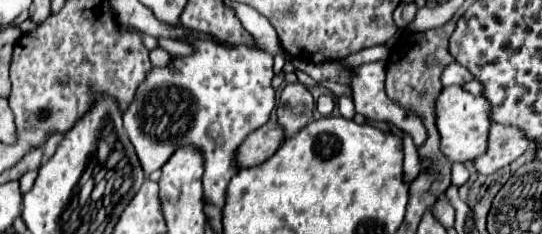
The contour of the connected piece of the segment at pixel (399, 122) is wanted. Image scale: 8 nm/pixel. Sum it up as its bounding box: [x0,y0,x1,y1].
[350,60,426,148]

